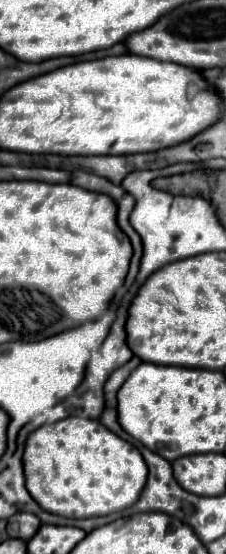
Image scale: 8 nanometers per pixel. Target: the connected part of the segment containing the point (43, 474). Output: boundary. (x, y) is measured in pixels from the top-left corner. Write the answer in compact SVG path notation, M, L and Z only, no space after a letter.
M67 417L45 423L27 437L23 451L29 495L49 513L61 517L97 517L131 507L147 481L147 465L139 451L103 427L99 421Z

